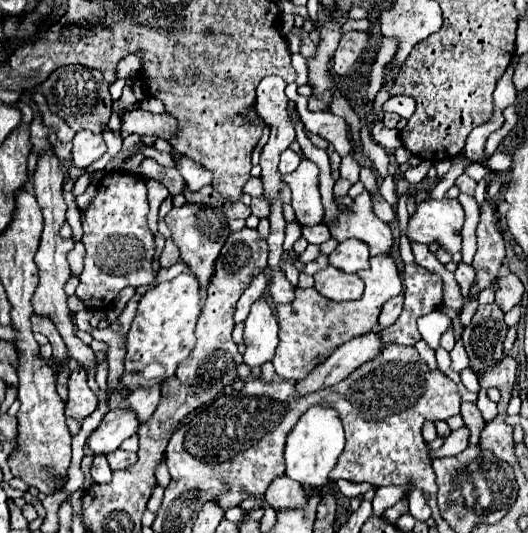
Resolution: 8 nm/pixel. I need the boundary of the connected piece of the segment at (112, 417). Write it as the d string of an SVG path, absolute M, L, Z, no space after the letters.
M110 410L102 424L88 436L86 448L92 454L110 454L138 428L138 418L132 410Z

